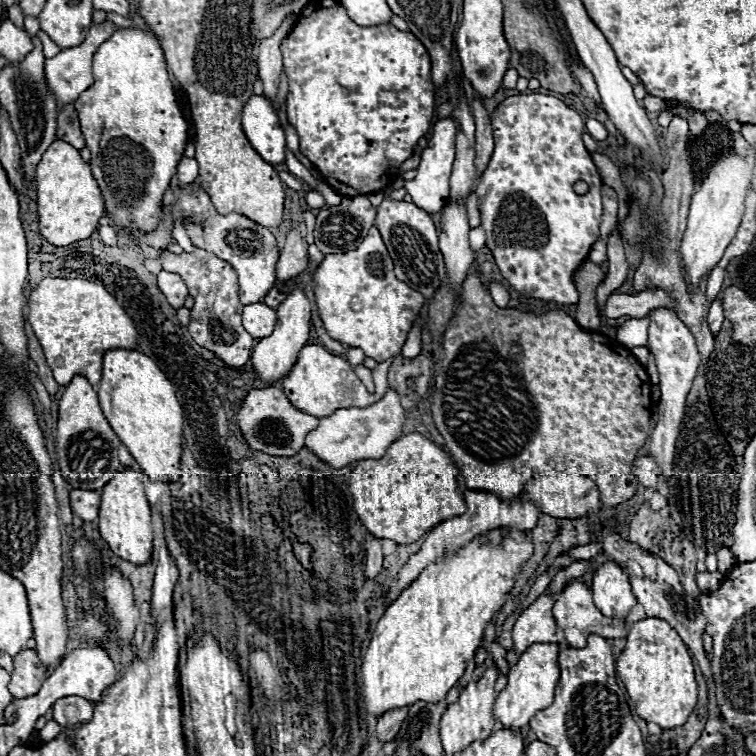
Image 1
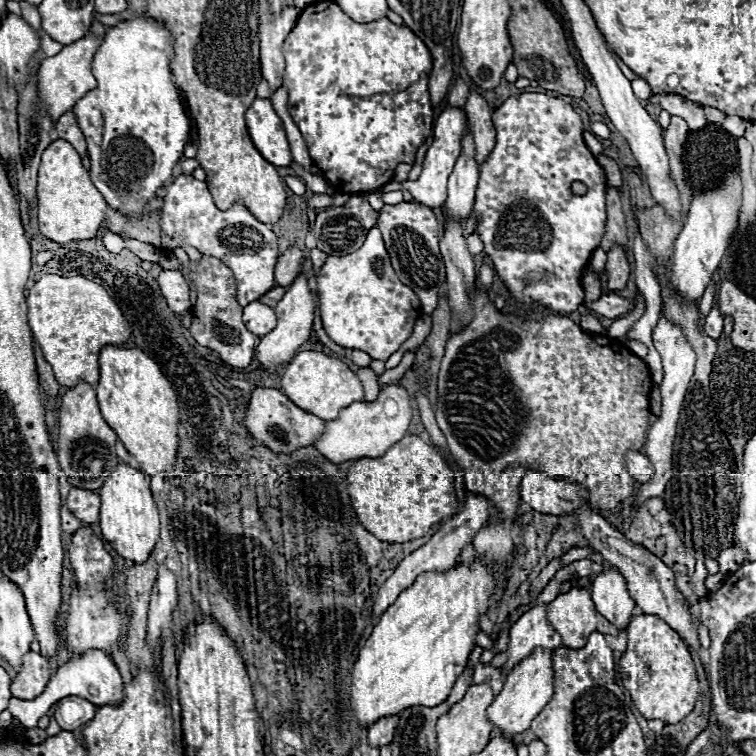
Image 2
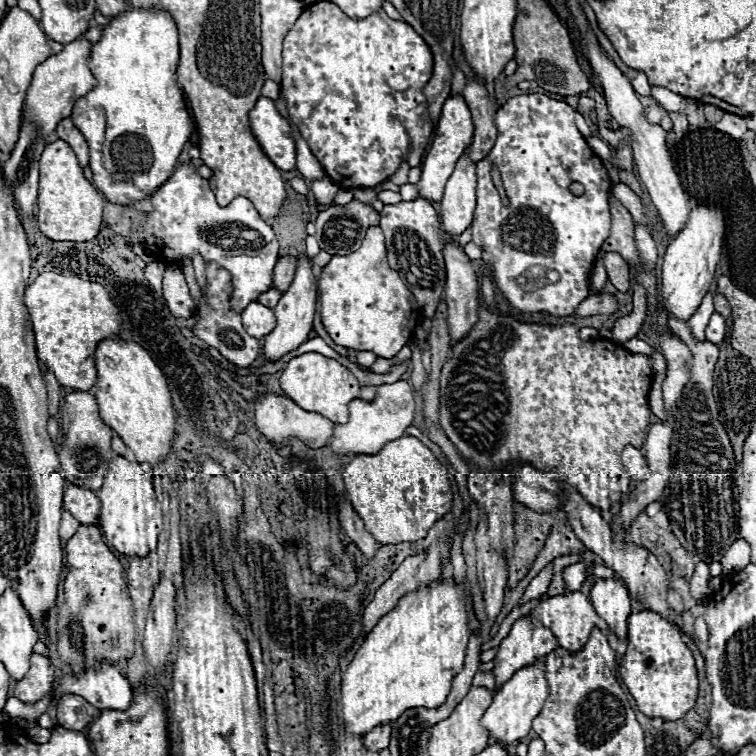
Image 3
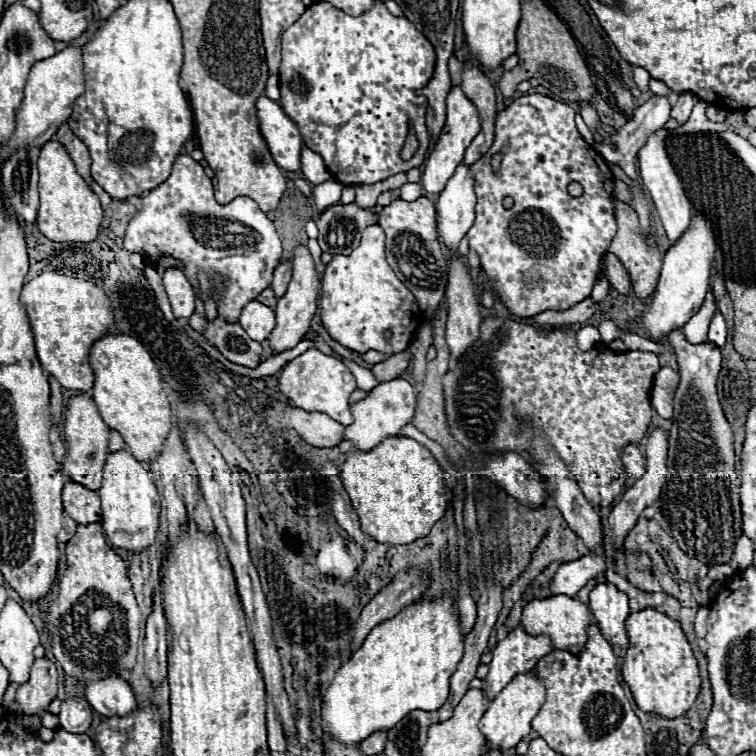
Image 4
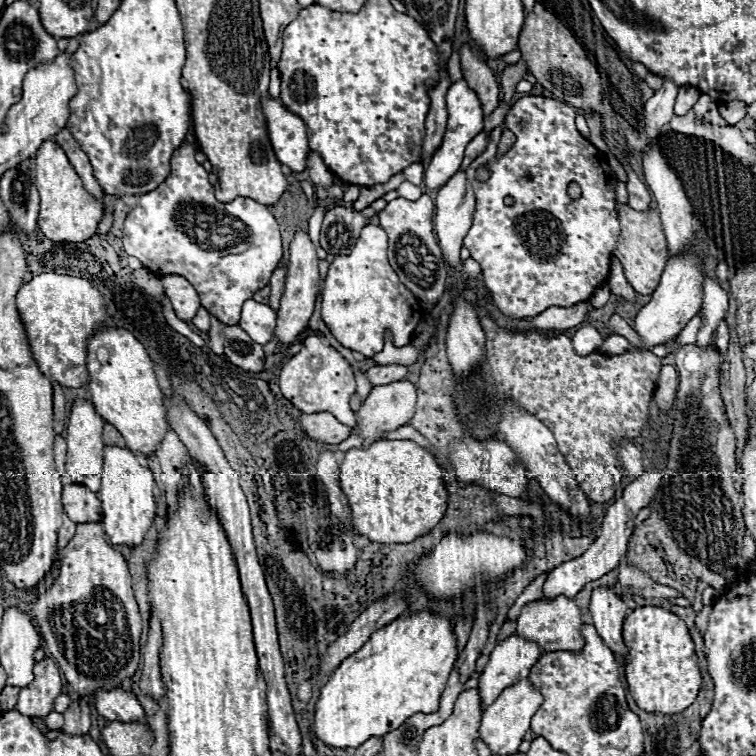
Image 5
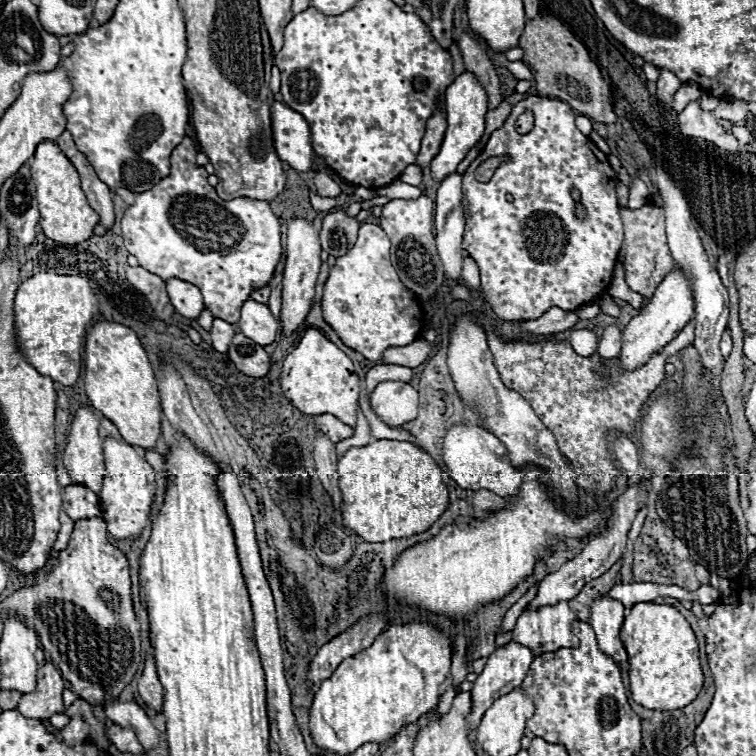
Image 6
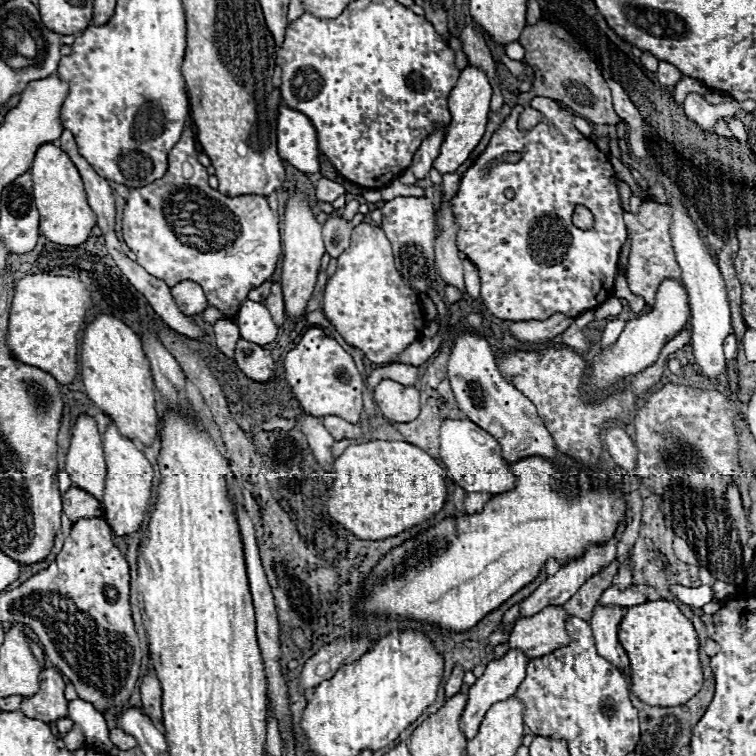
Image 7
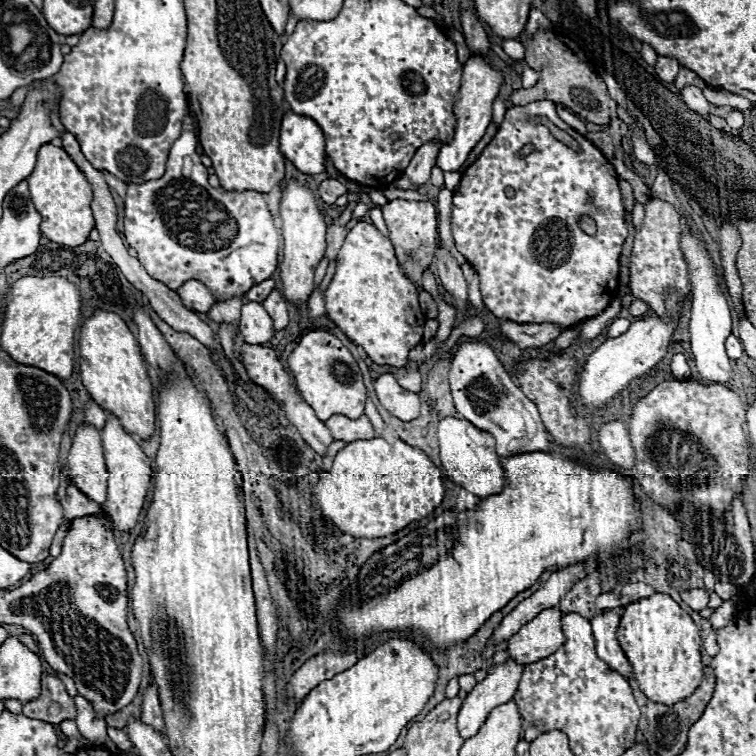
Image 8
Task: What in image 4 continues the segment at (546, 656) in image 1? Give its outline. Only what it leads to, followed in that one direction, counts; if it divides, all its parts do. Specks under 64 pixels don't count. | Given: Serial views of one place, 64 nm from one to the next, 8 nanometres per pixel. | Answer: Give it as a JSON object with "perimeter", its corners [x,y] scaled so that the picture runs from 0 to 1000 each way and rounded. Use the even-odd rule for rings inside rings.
{"perimeter":[[[706,889],[683,894],[656,923],[653,929],[646,934],[643,944],[635,952],[635,968],[640,971],[646,987],[651,992],[677,992],[683,989],[683,984],[701,971],[701,955],[704,950],[714,942],[720,931],[720,910],[717,910],[717,899],[712,899],[706,894]]]}

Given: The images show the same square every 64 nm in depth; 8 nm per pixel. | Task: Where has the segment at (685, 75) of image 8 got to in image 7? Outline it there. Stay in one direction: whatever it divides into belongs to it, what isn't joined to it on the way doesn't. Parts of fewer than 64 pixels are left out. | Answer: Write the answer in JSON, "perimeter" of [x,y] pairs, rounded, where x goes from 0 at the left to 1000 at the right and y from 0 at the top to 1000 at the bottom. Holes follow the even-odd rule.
{"perimeter":[[[902,101],[902,103],[899,103],[899,108],[892,114],[892,130],[897,132],[897,138],[902,138],[910,122],[931,124],[934,119],[937,119],[937,116],[934,116],[926,106],[921,106],[921,103],[915,103],[915,101]]]}

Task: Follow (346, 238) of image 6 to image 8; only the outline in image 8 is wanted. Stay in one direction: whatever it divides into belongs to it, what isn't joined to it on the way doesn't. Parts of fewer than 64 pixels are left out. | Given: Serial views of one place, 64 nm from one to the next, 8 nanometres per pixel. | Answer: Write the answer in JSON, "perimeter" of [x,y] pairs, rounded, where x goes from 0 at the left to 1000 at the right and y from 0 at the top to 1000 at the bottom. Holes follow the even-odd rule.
{"perimeter":[[[434,299],[431,304],[431,341],[444,344],[447,328],[455,323],[458,302],[455,299]]]}

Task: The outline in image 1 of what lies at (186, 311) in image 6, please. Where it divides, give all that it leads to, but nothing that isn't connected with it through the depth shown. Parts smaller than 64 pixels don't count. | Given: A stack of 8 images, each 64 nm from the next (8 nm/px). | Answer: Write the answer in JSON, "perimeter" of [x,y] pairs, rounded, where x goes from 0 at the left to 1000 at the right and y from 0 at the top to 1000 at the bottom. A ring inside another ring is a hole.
{"perimeter":[[[209,360],[209,378],[212,384],[217,386],[220,397],[235,410],[235,407],[243,407],[243,397],[249,394],[249,381],[243,376],[243,370],[230,362],[230,360]]]}

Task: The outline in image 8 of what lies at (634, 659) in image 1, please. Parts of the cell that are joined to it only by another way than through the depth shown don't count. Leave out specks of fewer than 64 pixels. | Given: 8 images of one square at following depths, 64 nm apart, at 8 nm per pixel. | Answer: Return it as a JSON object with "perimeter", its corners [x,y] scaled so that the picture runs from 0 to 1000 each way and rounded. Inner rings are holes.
{"perimeter":[[[868,783],[865,788],[828,799],[820,817],[820,828],[817,828],[817,849],[839,884],[839,894],[844,899],[847,913],[860,926],[876,929],[876,931],[892,931],[913,921],[913,915],[923,910],[929,899],[929,884],[931,884],[926,876],[926,836],[918,820],[884,786]]]}

